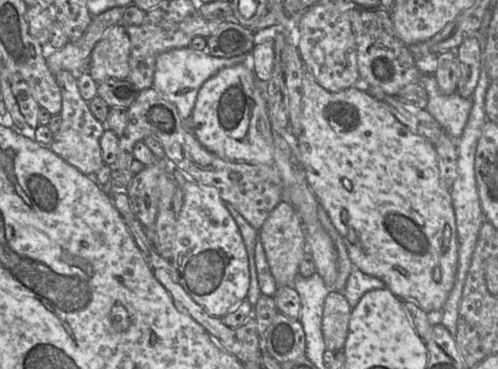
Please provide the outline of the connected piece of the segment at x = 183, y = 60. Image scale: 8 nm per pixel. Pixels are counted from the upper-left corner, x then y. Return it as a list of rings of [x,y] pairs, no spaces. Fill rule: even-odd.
[[[191,47],[172,49],[157,57],[152,88],[176,106],[181,119],[186,119],[192,114],[198,91],[205,81],[219,70],[238,64],[250,65],[250,55],[218,58],[206,51],[195,51]]]

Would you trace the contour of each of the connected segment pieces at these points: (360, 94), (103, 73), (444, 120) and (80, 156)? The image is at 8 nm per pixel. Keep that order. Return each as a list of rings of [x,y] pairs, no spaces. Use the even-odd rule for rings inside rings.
[[[305,65],[302,78],[300,123],[301,133],[297,138],[297,147],[307,182],[317,202],[325,209],[332,225],[340,235],[354,268],[380,279],[395,296],[415,303],[426,313],[441,310],[454,285],[458,261],[458,238],[450,189],[447,189],[440,179],[434,145],[399,122],[383,104],[365,90],[365,86],[361,83],[338,92],[329,92],[316,82],[313,74]]]
[[[121,24],[110,27],[97,42],[90,55],[87,72],[96,83],[107,79],[126,80],[129,75],[130,38]]]
[[[422,74],[418,82],[428,94],[426,111],[452,139],[457,140],[468,121],[473,105],[472,98],[464,98],[457,91],[449,95],[443,94],[431,74]]]
[[[64,70],[54,76],[62,94],[62,109],[59,113],[62,123],[58,132],[53,136],[50,149],[84,175],[93,177],[104,165],[100,138],[106,126],[94,117],[89,103],[82,98],[75,75]]]

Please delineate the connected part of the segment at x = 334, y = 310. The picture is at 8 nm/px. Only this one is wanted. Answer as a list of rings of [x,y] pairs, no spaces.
[[[330,289],[323,306],[322,334],[327,350],[343,350],[352,308],[343,292]]]

